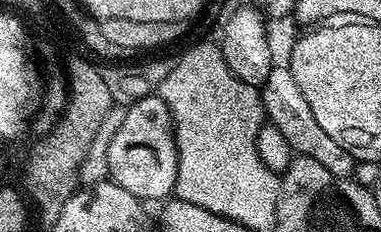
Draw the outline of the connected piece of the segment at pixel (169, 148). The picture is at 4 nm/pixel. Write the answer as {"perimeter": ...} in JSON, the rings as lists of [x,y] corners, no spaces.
{"perimeter":[[[154,93],[143,97],[138,103],[128,104],[128,109],[129,112],[124,118],[123,125],[110,141],[109,175],[112,182],[127,189],[127,193],[131,193],[142,201],[168,200],[177,186],[177,138],[173,132],[173,118],[169,112],[169,106],[162,101],[160,94]]]}

